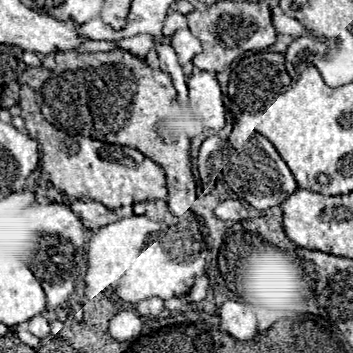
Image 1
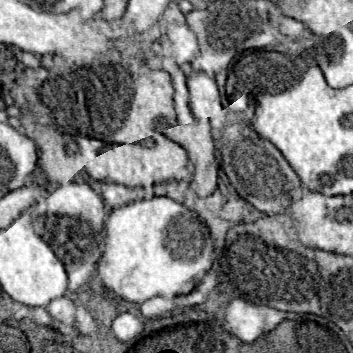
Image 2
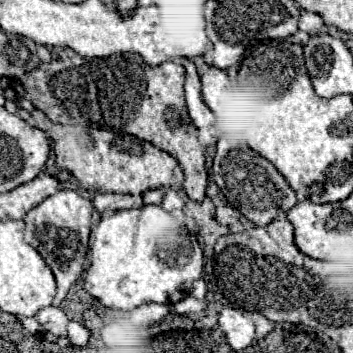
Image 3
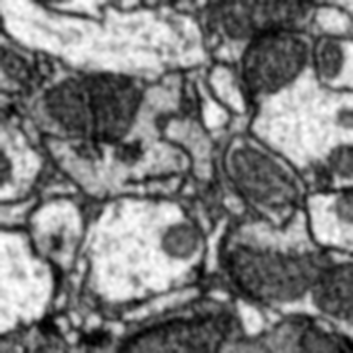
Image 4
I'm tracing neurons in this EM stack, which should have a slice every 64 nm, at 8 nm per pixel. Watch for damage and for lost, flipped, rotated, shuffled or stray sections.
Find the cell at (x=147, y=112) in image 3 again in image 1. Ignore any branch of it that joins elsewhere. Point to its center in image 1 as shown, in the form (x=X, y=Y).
(x=109, y=97)

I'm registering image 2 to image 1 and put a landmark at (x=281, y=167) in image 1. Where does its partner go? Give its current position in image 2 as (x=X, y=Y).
(x=284, y=168)

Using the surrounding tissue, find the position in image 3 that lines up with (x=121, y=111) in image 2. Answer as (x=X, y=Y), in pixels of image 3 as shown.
(x=133, y=102)

